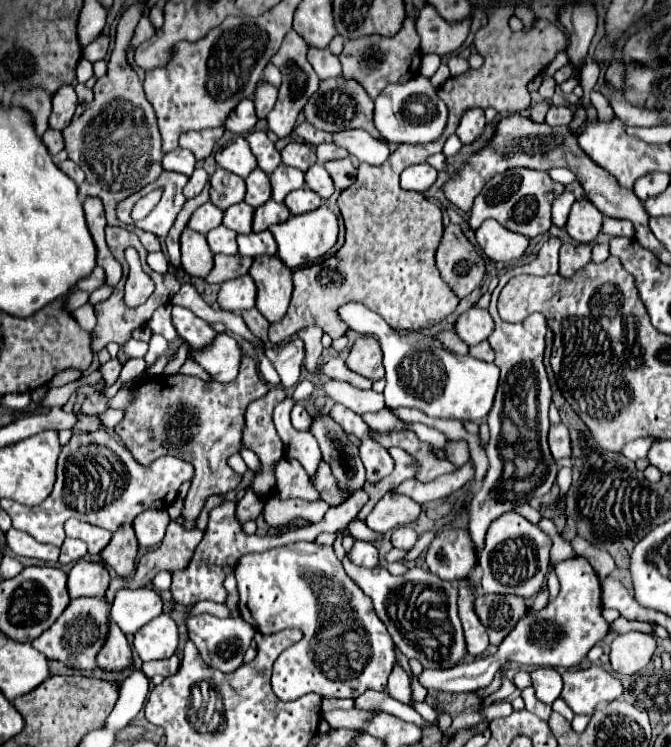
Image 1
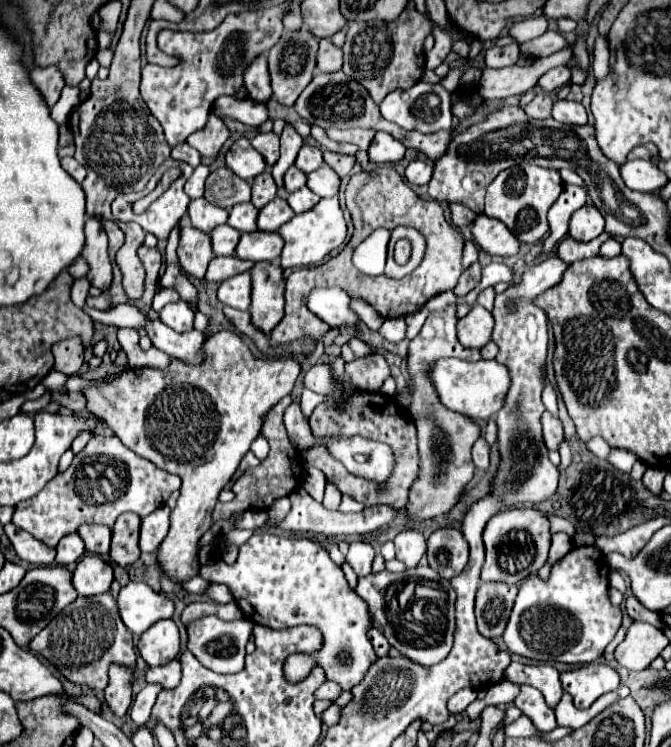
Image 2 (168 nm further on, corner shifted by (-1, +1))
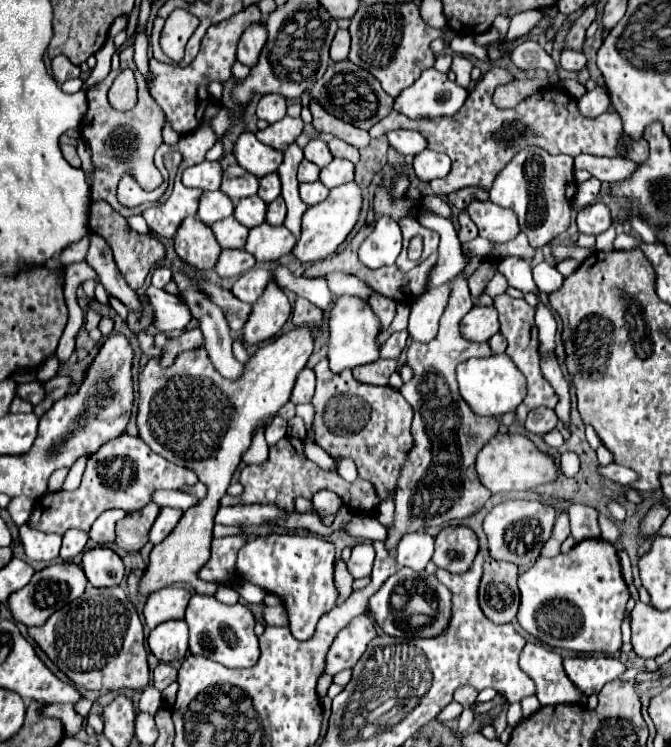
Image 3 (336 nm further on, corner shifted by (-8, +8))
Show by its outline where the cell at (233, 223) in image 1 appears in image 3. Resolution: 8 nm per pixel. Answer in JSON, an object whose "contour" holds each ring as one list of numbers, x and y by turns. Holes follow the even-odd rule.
{"contour":[[258,196,244,198,244,200,240,200,240,202,236,204,234,218,236,218,238,222,242,222,244,226,254,228,254,226,262,224,264,218,266,218,266,202,260,200]]}

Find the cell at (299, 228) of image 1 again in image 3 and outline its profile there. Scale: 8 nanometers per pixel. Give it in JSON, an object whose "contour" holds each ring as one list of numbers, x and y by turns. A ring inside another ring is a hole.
{"contour":[[348,182,344,186,332,188,328,198,316,206,310,206,302,216,302,232,292,248,292,256,300,262,316,262,326,258,328,254,336,252,336,248,346,240,350,230,354,228,358,216,360,216,362,196,360,188,354,182]]}

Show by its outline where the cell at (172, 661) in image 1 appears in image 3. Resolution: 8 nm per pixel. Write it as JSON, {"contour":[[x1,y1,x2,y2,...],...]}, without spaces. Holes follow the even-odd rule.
{"contour":[[162,662,162,664,158,664,158,666,154,668,152,680,154,680,154,686,156,686,158,690,164,690,164,688,168,688,172,682,178,680,178,670,176,670,172,664]]}

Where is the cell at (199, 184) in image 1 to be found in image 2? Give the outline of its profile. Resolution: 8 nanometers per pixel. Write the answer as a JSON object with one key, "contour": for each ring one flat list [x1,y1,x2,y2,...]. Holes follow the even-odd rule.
{"contour":[[199,165,199,167,193,171,193,175,189,177,189,181,185,183,185,193,187,193,191,199,203,197,207,175,209,175,209,169,207,169,205,165]]}

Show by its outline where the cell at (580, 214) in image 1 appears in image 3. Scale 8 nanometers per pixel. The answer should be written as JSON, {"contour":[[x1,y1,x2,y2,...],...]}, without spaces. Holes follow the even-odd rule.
{"contour":[[596,202,596,204,590,204,586,208,582,208,576,216,576,224,578,224,578,230,582,234,602,234,604,230,610,228,612,224,612,216,610,216,610,208,602,202]]}

